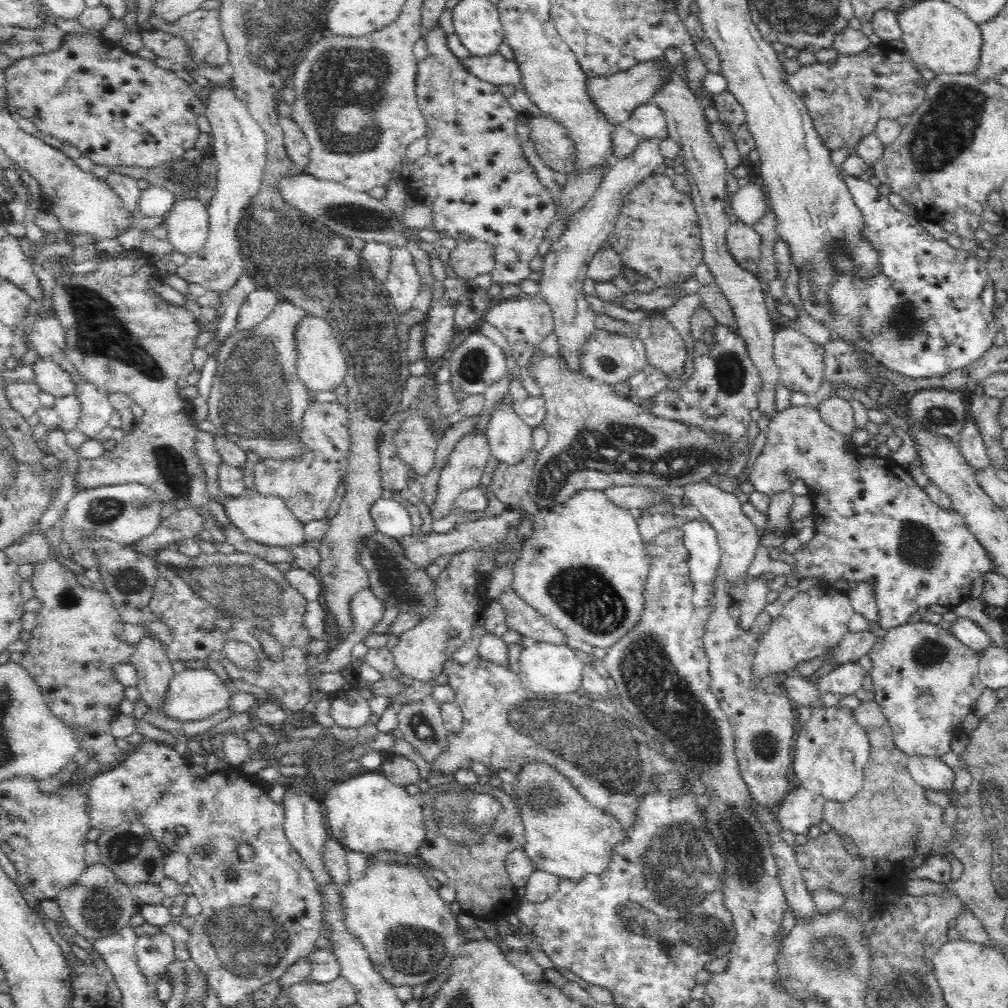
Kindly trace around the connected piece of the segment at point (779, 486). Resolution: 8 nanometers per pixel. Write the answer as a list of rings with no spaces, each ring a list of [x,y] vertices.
[[[809,404],[804,406],[791,405],[788,408],[784,408],[784,410],[780,410],[776,415],[768,419],[768,423],[770,424],[770,431],[766,435],[764,449],[758,454],[747,481],[752,484],[756,491],[763,492],[770,497],[772,494],[778,494],[778,492],[791,490],[790,487],[797,478],[804,480],[809,488],[808,495],[814,502],[814,510],[812,512],[814,517],[814,538],[810,538],[810,542],[806,542],[806,545],[802,545],[798,552],[794,554],[794,565],[792,567],[794,567],[794,574],[798,574],[798,578],[826,578],[827,584],[841,587],[844,587],[844,582],[848,581],[856,581],[857,584],[859,582],[872,581],[874,583],[876,603],[878,603],[878,609],[880,609],[880,622],[878,624],[880,624],[884,632],[906,623],[911,614],[916,611],[922,612],[927,607],[932,606],[932,604],[953,607],[968,600],[970,592],[972,592],[974,578],[983,577],[984,574],[993,570],[993,558],[989,557],[982,545],[978,543],[978,539],[970,533],[963,516],[952,509],[941,508],[938,504],[932,502],[932,498],[930,498],[926,489],[920,487],[912,479],[907,466],[897,464],[892,458],[884,460],[884,457],[878,457],[874,454],[871,456],[860,456],[856,451],[846,451],[843,436],[834,430],[832,426],[827,426],[823,422],[818,408],[814,408]]]

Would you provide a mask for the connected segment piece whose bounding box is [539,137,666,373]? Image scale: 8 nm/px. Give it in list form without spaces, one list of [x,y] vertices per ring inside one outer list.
[[[639,137],[634,152],[631,155],[618,159],[615,165],[612,165],[610,170],[604,175],[600,187],[595,192],[595,196],[580,210],[570,213],[563,218],[563,230],[565,231],[562,231],[561,235],[552,243],[550,252],[544,255],[544,268],[539,282],[539,293],[550,304],[553,312],[553,328],[556,334],[558,334],[558,339],[560,339],[560,352],[558,352],[558,355],[562,355],[566,359],[566,369],[574,369],[574,373],[585,373],[585,370],[581,370],[581,362],[577,358],[581,357],[581,348],[585,347],[586,340],[596,330],[598,314],[588,305],[588,300],[586,300],[586,294],[584,293],[584,280],[587,277],[590,260],[602,248],[602,244],[604,244],[607,236],[613,231],[615,222],[618,221],[618,216],[620,216],[621,202],[624,201],[624,196],[630,194],[630,190],[635,188],[641,180],[656,172],[656,168],[666,160],[660,147],[660,142],[664,139],[664,137],[645,139],[644,137]]]

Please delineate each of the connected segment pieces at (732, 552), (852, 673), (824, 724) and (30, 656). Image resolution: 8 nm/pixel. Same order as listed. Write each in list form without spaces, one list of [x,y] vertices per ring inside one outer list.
[[[692,481],[683,484],[685,490],[684,500],[703,514],[717,533],[717,540],[721,552],[721,569],[724,576],[724,590],[729,596],[731,604],[739,607],[748,594],[748,568],[752,564],[753,556],[761,542],[760,532],[754,528],[751,521],[743,513],[743,505],[738,501],[734,493],[724,491],[716,485],[710,485],[706,481]]]
[[[857,662],[847,663],[816,680],[816,687],[818,691],[848,696],[862,686],[862,680],[866,675],[866,670]]]
[[[816,705],[805,723],[798,724],[794,743],[794,774],[800,786],[826,800],[846,802],[862,790],[863,770],[870,760],[870,737],[854,717],[854,709]]]
[[[56,560],[35,565],[29,581],[35,598],[44,602],[44,606],[41,606],[40,616],[37,616],[36,625],[30,631],[30,638],[25,640],[26,649],[20,652],[21,659],[17,662],[20,667],[26,667],[30,677],[34,677],[52,714],[76,734],[78,746],[86,752],[88,760],[98,762],[102,769],[111,767],[124,756],[124,752],[116,745],[110,724],[114,716],[119,714],[120,704],[126,700],[126,687],[119,683],[114,669],[119,664],[130,663],[130,656],[134,654],[134,646],[138,646],[138,643],[134,638],[132,643],[124,640],[125,622],[114,608],[111,596],[92,587],[84,588],[76,581],[73,571]]]

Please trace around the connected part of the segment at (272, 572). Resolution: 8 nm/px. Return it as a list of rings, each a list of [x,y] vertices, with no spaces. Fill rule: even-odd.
[[[162,547],[155,552],[154,559],[161,578],[167,578],[175,592],[170,608],[160,615],[160,620],[170,625],[174,633],[174,642],[165,648],[169,661],[219,660],[226,673],[234,676],[234,679],[239,678],[262,688],[270,699],[278,700],[286,709],[302,710],[312,694],[308,671],[313,661],[304,656],[304,646],[312,639],[308,636],[309,630],[303,626],[308,600],[285,581],[285,568],[266,562],[265,558],[237,551],[231,555],[217,551],[213,554],[201,552],[198,556],[186,556]],[[218,615],[232,617],[236,628],[228,634],[222,634],[213,626],[213,620]],[[255,626],[268,629],[284,645],[284,660],[267,660],[258,641],[251,635]],[[232,640],[249,644],[253,648],[258,663],[256,672],[245,670],[228,659],[224,648]]]

